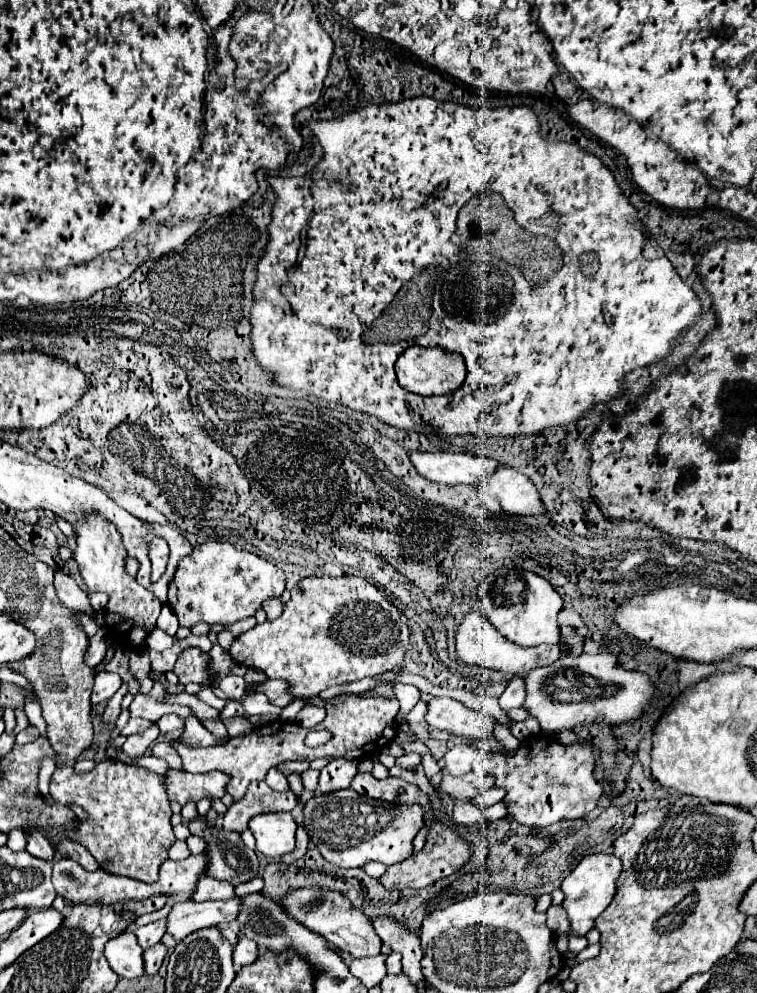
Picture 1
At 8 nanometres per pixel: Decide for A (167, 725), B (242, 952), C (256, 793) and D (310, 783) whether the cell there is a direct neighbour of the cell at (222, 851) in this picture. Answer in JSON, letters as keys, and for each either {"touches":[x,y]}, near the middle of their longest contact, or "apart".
{"A":"apart","B":"apart","C":{"touches":[227,831]},"D":"apart"}

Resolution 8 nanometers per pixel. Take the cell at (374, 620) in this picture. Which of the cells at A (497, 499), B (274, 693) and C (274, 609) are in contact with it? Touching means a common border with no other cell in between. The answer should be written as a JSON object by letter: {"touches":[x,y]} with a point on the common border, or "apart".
{"A":"apart","B":{"touches":[284,681]},"C":{"touches":[278,616]}}

